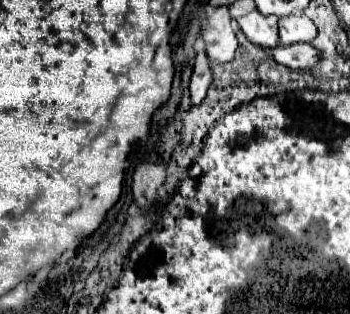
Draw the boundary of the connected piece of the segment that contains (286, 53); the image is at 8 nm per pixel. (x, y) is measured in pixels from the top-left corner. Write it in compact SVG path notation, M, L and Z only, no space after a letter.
M298 43L296 47L276 47L276 51L268 51L274 55L274 59L290 69L312 69L322 61L322 55L318 49L314 49L310 43Z

